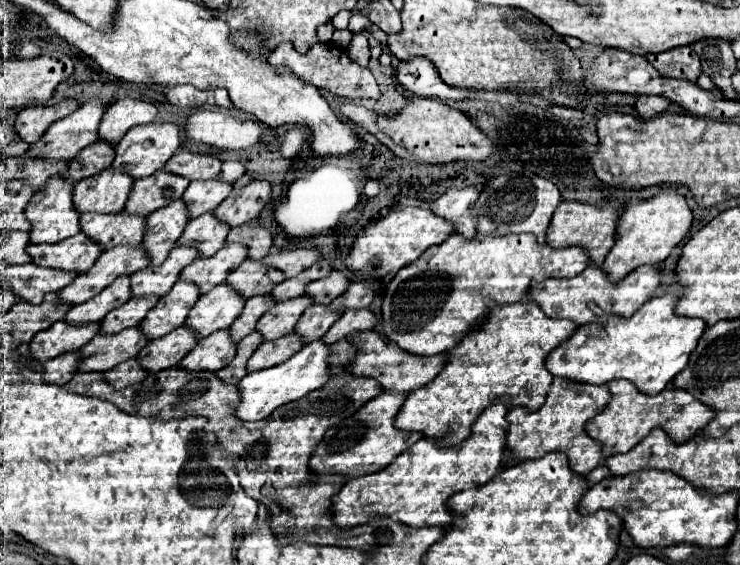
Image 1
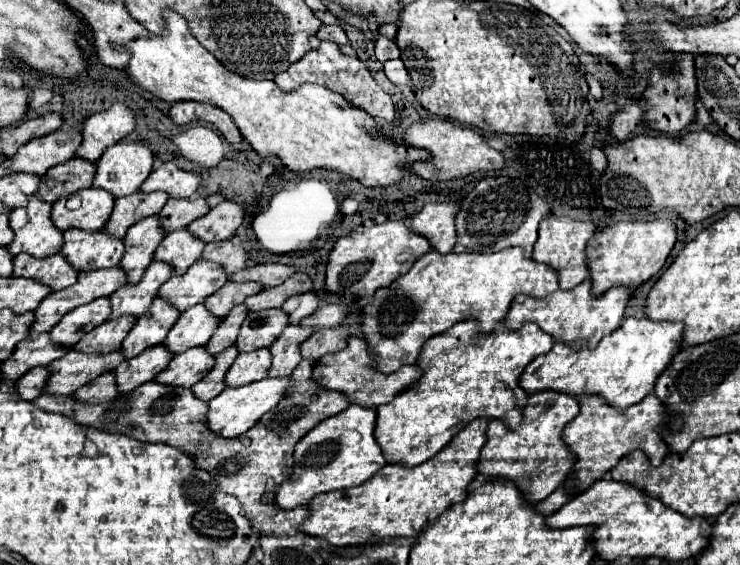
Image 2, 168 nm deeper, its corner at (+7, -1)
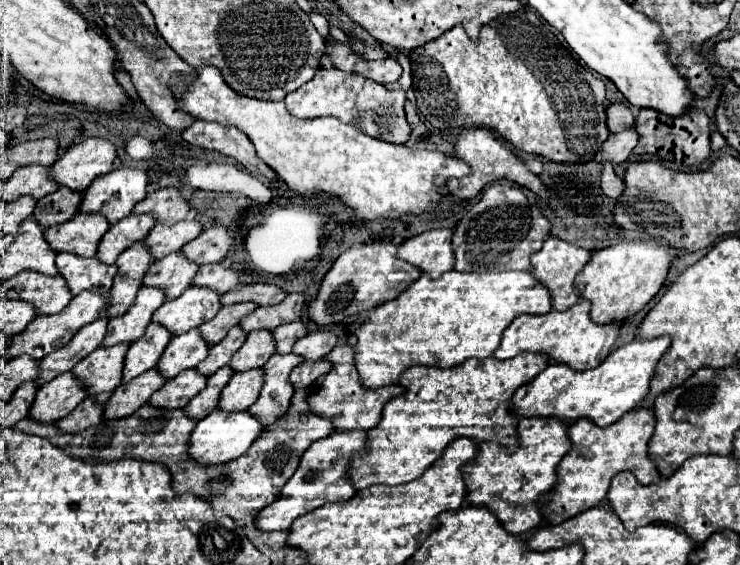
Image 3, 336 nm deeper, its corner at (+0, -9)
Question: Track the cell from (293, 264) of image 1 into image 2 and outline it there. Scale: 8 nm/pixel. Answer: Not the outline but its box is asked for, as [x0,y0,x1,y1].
[228,264,296,288]

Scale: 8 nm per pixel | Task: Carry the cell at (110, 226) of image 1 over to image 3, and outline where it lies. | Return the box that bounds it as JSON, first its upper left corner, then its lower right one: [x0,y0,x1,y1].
[55,252,119,296]

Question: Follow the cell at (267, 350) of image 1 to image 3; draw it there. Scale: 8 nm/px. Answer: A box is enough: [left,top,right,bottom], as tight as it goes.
[221,368,263,410]

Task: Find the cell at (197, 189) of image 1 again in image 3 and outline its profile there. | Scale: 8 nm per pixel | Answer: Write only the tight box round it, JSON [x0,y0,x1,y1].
[145,220,203,260]

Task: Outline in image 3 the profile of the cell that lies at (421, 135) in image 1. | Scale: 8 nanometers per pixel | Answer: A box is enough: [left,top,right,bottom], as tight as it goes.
[445,128,547,200]

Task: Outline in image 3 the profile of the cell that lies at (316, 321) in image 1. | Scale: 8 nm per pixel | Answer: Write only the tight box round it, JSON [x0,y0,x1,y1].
[251,352,303,426]

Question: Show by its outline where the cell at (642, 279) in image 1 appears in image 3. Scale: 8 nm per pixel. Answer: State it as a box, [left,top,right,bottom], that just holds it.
[493,298,619,370]

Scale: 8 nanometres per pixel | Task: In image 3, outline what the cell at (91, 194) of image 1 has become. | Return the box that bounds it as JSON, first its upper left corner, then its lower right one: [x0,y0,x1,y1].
[45,212,109,256]

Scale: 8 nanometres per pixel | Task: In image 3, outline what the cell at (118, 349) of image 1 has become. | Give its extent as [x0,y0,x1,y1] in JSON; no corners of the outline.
[29,372,87,422]

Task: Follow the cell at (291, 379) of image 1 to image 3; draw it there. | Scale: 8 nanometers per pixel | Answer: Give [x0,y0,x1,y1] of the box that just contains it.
[189,408,263,464]

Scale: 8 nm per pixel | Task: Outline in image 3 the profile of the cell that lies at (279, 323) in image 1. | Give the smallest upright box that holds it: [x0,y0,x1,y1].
[229,330,275,372]

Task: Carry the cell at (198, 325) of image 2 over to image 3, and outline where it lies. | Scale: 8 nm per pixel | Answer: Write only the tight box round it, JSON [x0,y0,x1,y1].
[157,328,211,378]

